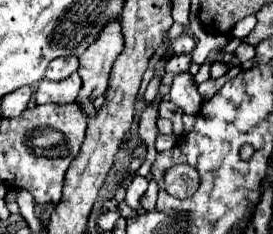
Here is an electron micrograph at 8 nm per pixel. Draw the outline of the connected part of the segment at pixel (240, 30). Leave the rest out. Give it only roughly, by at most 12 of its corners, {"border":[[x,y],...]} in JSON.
{"border":[[254,16],[242,18],[234,30],[234,38],[244,38],[256,26]]}

